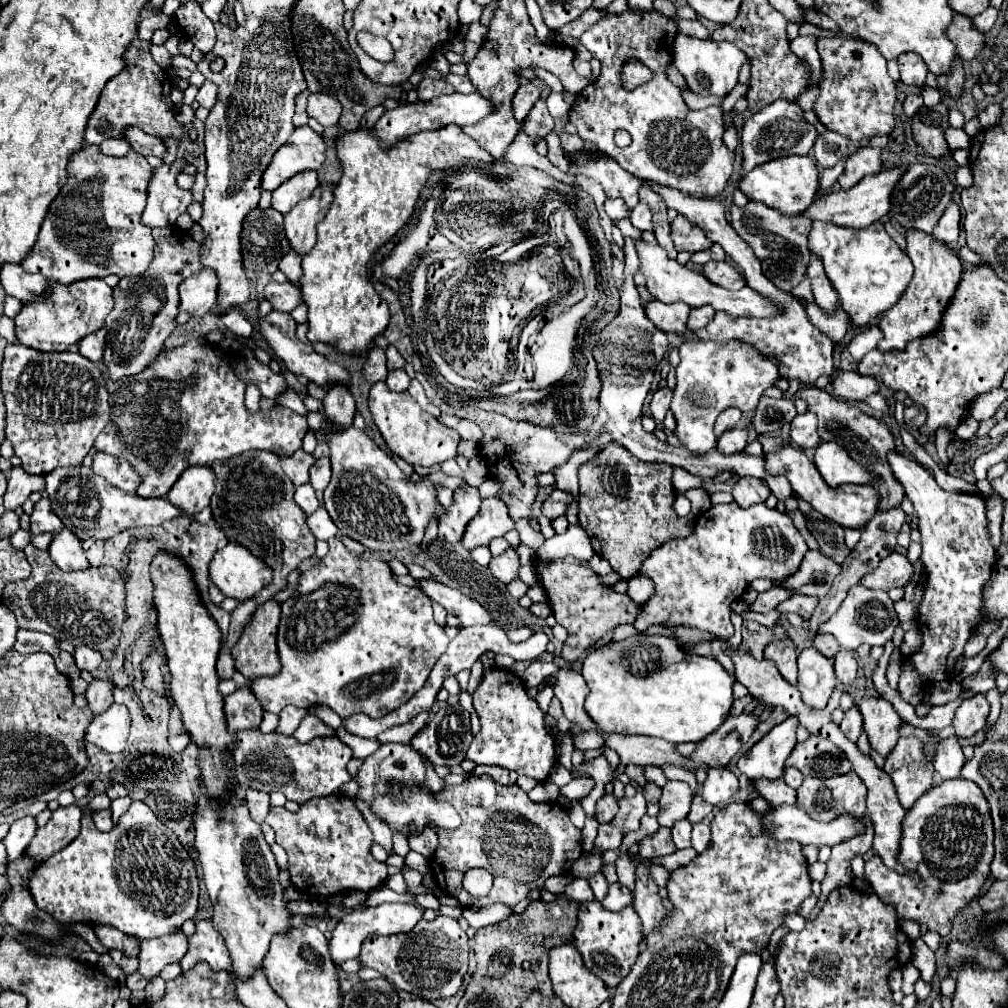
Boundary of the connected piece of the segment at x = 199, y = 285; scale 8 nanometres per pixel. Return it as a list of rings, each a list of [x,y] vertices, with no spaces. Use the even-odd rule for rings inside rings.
[[[201,267],[195,275],[187,277],[179,285],[181,311],[189,311],[195,317],[207,315],[217,301],[217,287],[219,279],[215,271],[209,267]]]

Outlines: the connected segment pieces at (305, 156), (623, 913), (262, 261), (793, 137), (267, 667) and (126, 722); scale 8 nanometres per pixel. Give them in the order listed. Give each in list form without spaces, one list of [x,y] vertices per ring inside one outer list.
[[[309,125],[297,127],[287,145],[283,145],[279,153],[275,153],[271,165],[267,167],[267,173],[263,173],[263,189],[267,191],[277,189],[283,181],[297,175],[299,171],[305,169],[317,171],[323,165],[323,161],[325,161],[323,137],[317,135]]]
[[[591,901],[579,907],[577,927],[573,931],[573,945],[581,953],[585,967],[597,977],[601,977],[607,987],[617,987],[623,981],[623,977],[627,977],[631,965],[635,963],[635,957],[639,957],[641,943],[641,919],[631,905],[617,913],[599,907],[599,901]]]
[[[253,209],[243,219],[241,257],[247,273],[275,273],[277,263],[289,251],[283,231],[283,215],[269,209]]]
[[[775,101],[775,105],[767,105],[767,109],[761,109],[753,117],[745,119],[743,125],[745,135],[741,129],[741,153],[743,153],[741,177],[745,177],[751,169],[767,161],[789,155],[807,155],[817,139],[815,127],[805,121],[803,111],[793,101]]]
[[[267,601],[265,605],[261,605],[255,613],[255,617],[251,619],[251,623],[247,623],[241,639],[237,641],[233,653],[235,659],[235,669],[247,679],[247,681],[255,681],[259,677],[273,677],[281,671],[281,661],[279,661],[279,653],[277,653],[277,625],[279,625],[279,615],[281,615],[281,607],[275,601]]]
[[[113,703],[105,713],[95,715],[87,727],[85,741],[95,743],[107,753],[121,753],[127,747],[131,717],[125,705]]]

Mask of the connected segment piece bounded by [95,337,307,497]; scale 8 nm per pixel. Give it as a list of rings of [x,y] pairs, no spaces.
[[[203,337],[189,339],[181,347],[163,349],[141,373],[119,381],[107,381],[107,391],[111,421],[99,433],[95,449],[121,457],[135,469],[141,477],[141,485],[137,487],[139,497],[165,497],[187,467],[209,465],[211,461],[229,459],[247,449],[265,449],[281,457],[293,455],[301,449],[301,441],[307,433],[307,419],[283,405],[275,405],[269,413],[251,413],[245,407],[245,381],[235,373],[233,353],[207,343]]]

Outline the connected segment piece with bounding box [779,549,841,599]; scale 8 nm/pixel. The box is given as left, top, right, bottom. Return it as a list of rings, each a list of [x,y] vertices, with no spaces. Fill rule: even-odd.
[[[809,549],[801,567],[793,575],[789,575],[785,581],[781,581],[779,585],[789,589],[791,593],[821,599],[829,591],[839,569],[841,565],[837,565],[833,559],[825,557],[821,551]]]

